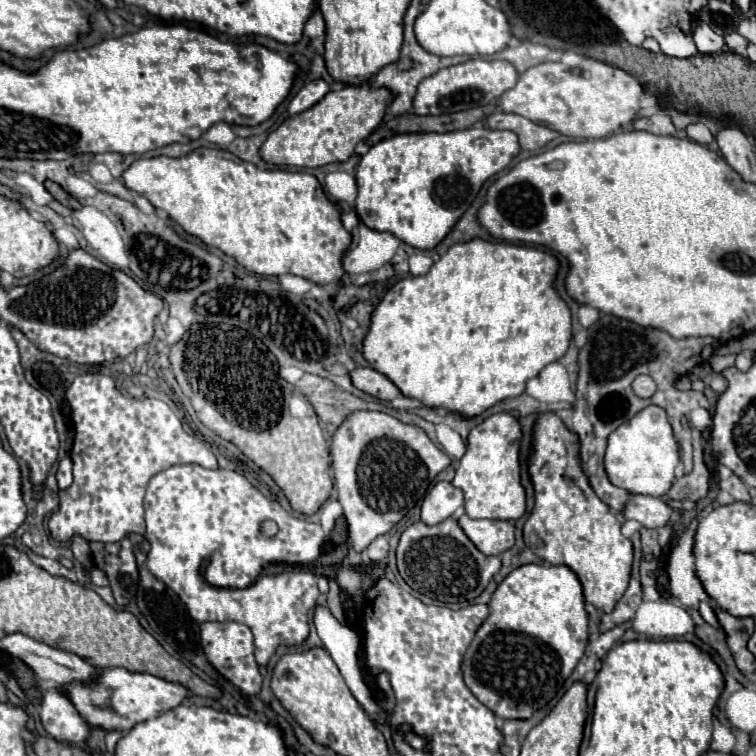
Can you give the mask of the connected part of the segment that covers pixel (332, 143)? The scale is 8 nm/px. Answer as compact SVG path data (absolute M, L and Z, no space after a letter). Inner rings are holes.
M348 84L344 88L330 90L324 100L296 116L286 118L278 130L270 132L260 148L260 154L268 164L296 168L316 168L330 162L344 162L352 156L356 144L368 138L372 130L382 122L390 102L392 92L388 92L384 86L372 88L368 84Z

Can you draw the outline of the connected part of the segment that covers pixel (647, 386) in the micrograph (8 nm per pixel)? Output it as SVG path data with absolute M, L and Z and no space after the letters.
M636 376L636 380L632 382L632 390L640 398L650 398L656 390L656 382L650 376Z

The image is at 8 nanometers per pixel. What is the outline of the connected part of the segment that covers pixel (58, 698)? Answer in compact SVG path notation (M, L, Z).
M52 688L42 696L40 720L46 734L58 742L82 744L90 736L88 724L60 688Z

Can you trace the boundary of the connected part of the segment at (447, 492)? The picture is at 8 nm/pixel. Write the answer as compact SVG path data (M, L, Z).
M438 482L422 502L422 522L440 524L464 504L464 494L450 482Z

